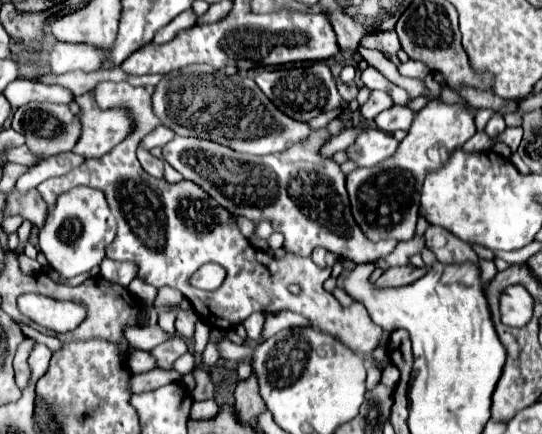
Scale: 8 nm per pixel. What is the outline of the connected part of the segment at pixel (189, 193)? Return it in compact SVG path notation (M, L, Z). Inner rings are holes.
M100 82L94 88L94 100L98 104L98 108L106 110L106 108L122 108L130 120L132 120L132 132L130 136L126 136L118 146L114 146L108 154L104 154L102 158L94 158L94 160L84 160L84 164L80 164L78 168L70 170L64 176L58 178L48 178L38 186L38 192L42 196L42 200L52 208L58 200L60 194L76 188L76 186L90 186L96 190L102 190L106 196L106 202L118 222L118 232L114 242L106 248L106 256L112 260L128 260L134 262L138 266L138 278L152 284L154 288L162 288L162 286L170 286L180 290L192 304L192 308L196 310L196 314L200 318L206 320L208 326L218 328L220 330L229 330L242 324L252 312L264 312L264 314L276 314L276 312L298 312L304 318L308 318L312 322L312 326L316 326L322 332L328 332L336 338L340 338L350 350L356 350L360 354L370 354L374 350L374 346L380 340L382 328L376 326L368 314L368 310L362 304L352 304L350 308L340 306L340 302L324 290L324 280L328 280L330 276L330 268L320 268L314 264L314 260L310 256L300 256L296 252L286 252L284 258L274 258L270 252L258 252L256 248L252 248L252 244L244 238L244 234L238 228L236 216L228 214L226 208L222 208L208 192L204 192L200 186L196 186L190 180L182 180L176 184L168 184L164 178L152 178L148 172L144 172L144 168L140 166L138 158L136 158L136 148L147 134L152 132L158 126L164 126L162 120L154 114L152 110L152 96L154 96L154 86L148 88L134 88L126 82ZM206 262L216 262L220 266L226 268L228 276L226 282L222 282L222 286L218 290L212 292L204 292L198 288L192 288L190 284L190 276ZM288 284L298 284L302 288L302 292L298 296L288 292Z

